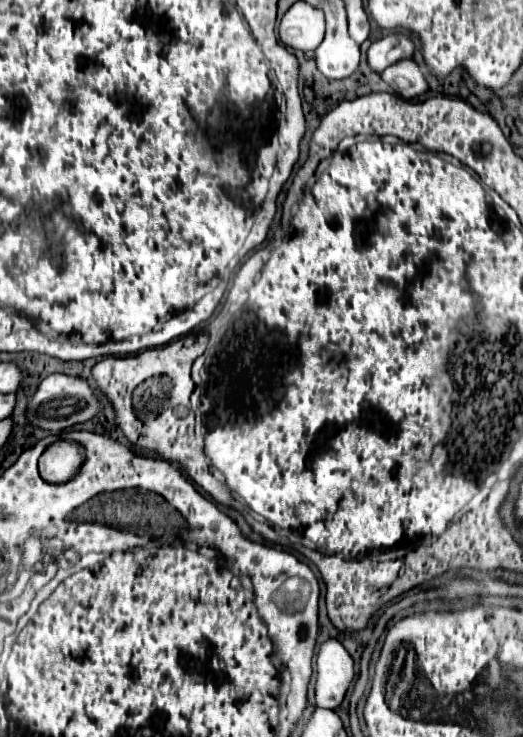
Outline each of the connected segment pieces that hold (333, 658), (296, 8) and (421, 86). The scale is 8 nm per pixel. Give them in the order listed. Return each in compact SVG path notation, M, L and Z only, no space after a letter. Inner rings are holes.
M328 639L316 655L316 707L336 709L354 679L354 661L338 639Z
M296 1L280 19L280 41L298 51L314 51L324 39L324 15L322 11L308 7L308 3Z
M404 59L404 61L398 61L390 67L386 67L380 73L380 77L382 77L382 81L393 86L395 92L404 99L410 100L412 97L428 91L422 69L410 59Z

